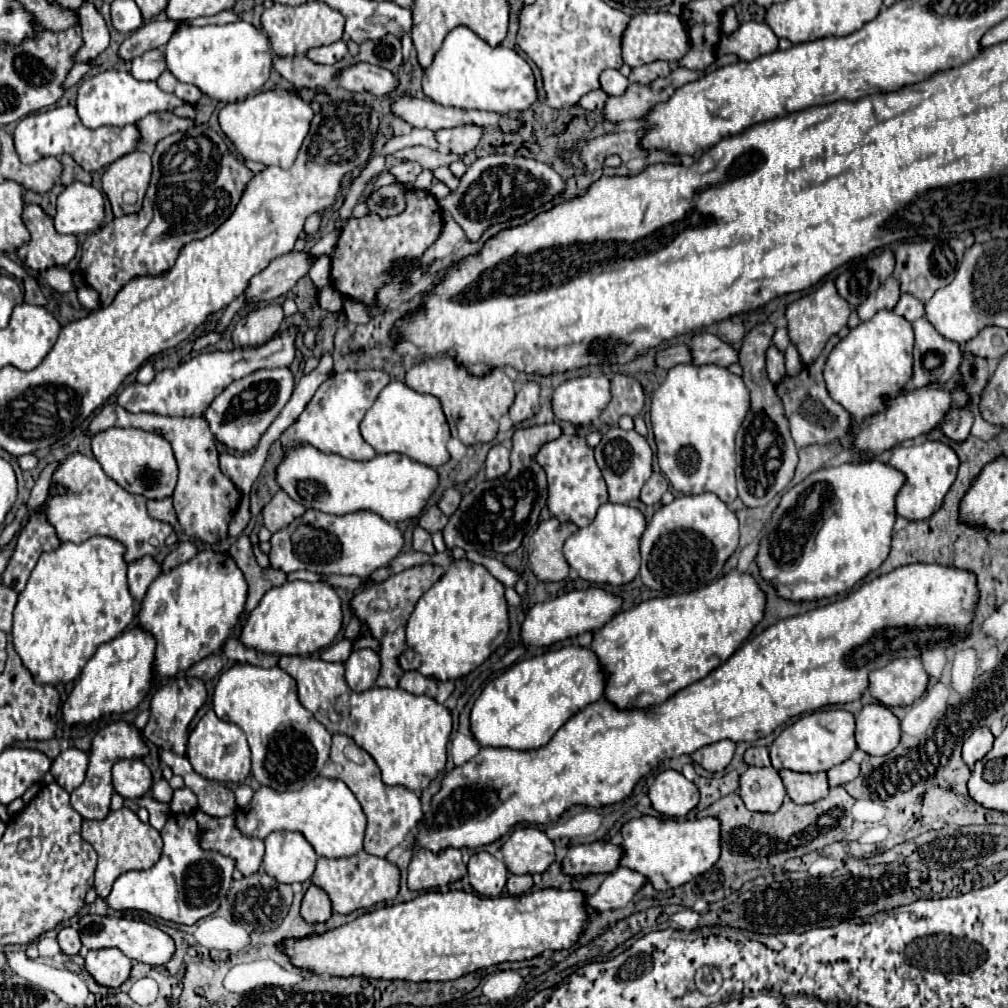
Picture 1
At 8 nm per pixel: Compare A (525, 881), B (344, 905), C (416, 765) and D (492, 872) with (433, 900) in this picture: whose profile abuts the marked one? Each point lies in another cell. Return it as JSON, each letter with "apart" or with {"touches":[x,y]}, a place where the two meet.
{"A":{"touches":[521,893]},"B":{"touches":[380,904]},"C":"apart","D":{"touches":[485,895]}}

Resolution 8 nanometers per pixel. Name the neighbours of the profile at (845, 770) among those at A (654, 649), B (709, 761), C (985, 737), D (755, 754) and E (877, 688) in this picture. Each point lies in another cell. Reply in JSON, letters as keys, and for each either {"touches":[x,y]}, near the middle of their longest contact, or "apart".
{"A":"apart","B":"apart","C":"apart","D":"apart","E":"apart"}

